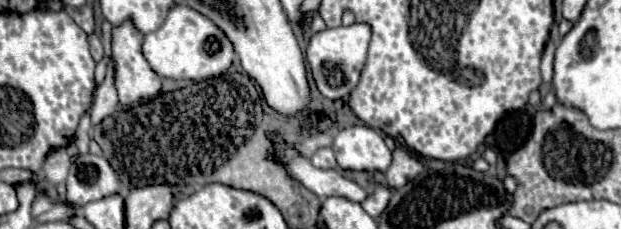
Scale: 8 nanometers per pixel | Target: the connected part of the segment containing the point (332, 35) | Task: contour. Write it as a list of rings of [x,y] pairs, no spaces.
[[[355,22],[351,26],[325,28],[311,36],[311,42],[309,42],[305,54],[307,54],[307,62],[311,66],[315,84],[325,98],[331,98],[331,100],[345,98],[355,88],[355,84],[359,82],[363,64],[367,60],[369,40],[371,40],[371,28],[369,28],[369,24],[363,24],[363,22]]]

